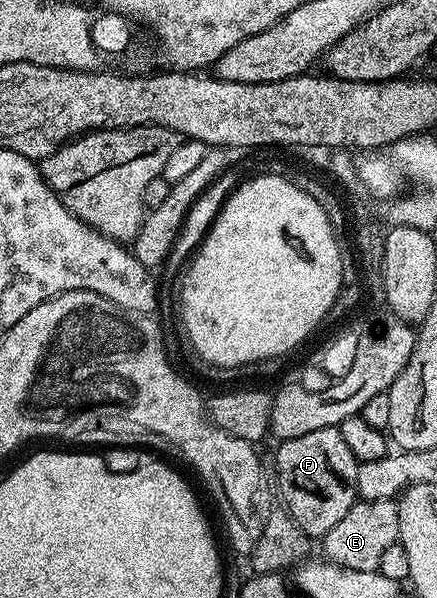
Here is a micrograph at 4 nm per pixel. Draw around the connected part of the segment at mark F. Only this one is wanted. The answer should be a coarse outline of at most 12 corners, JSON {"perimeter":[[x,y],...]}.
{"perimeter":[[338,427],[278,446],[282,506],[327,535],[357,502]]}

